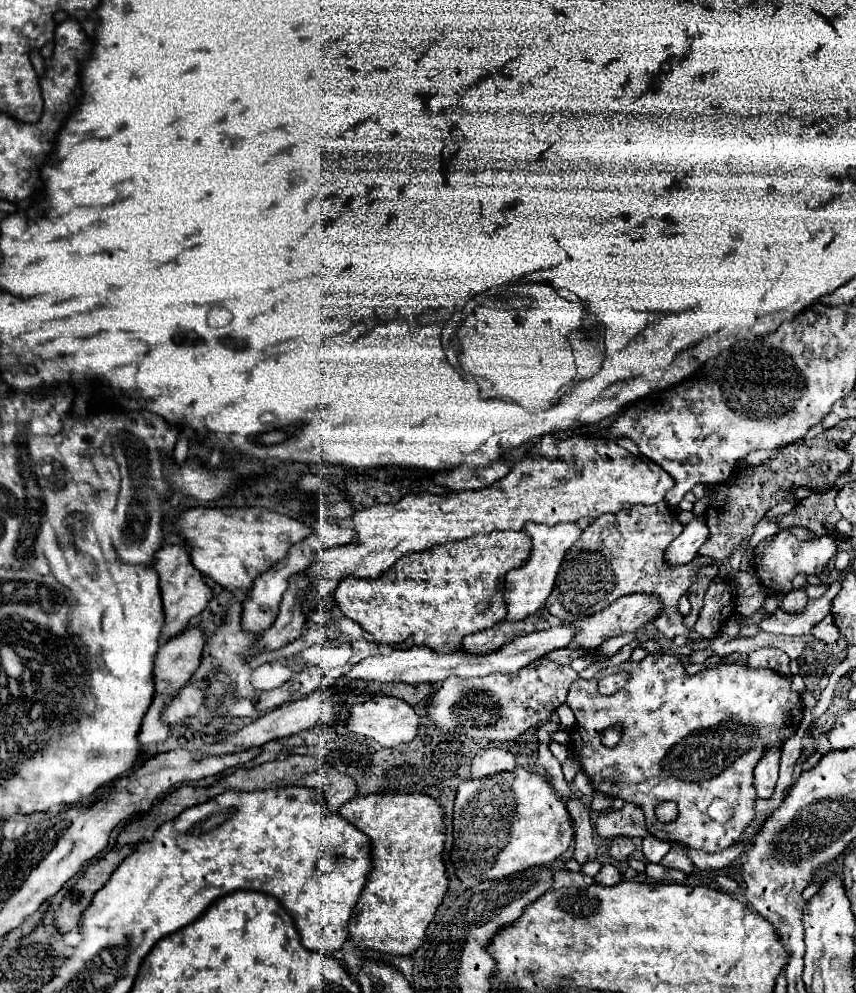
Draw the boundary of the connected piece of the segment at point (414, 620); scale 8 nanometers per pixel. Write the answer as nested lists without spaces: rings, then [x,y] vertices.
[[[524,530],[520,532],[490,532],[486,536],[472,536],[466,540],[432,546],[430,550],[408,554],[400,558],[380,578],[360,580],[344,578],[334,592],[336,604],[344,616],[356,620],[378,644],[390,644],[398,648],[428,646],[438,652],[454,652],[462,646],[462,640],[474,632],[486,630],[506,618],[506,600],[498,598],[504,594],[504,576],[522,566],[530,556],[530,538]]]

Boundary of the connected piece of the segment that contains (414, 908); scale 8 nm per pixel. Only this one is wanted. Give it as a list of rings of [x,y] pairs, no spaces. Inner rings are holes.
[[[368,794],[368,796],[356,796],[354,800],[346,802],[338,812],[358,830],[370,836],[372,860],[374,860],[370,878],[362,890],[362,896],[354,908],[354,916],[350,918],[348,924],[350,938],[358,948],[380,950],[386,954],[402,956],[416,952],[424,942],[428,924],[434,920],[440,904],[444,902],[450,884],[446,874],[446,864],[442,858],[446,842],[442,802],[428,794]]]

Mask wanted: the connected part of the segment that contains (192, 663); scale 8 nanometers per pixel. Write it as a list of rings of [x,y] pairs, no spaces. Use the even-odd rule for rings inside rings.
[[[188,624],[184,632],[164,642],[154,662],[156,694],[172,694],[184,688],[202,662],[204,646],[204,628],[198,624]]]

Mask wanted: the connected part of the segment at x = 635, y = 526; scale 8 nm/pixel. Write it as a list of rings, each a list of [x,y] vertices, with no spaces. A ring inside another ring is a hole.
[[[658,502],[656,506],[632,506],[618,514],[602,514],[602,518],[596,518],[566,552],[554,590],[544,606],[562,622],[576,622],[604,610],[620,596],[644,594],[662,602],[654,626],[666,638],[672,640],[680,634],[688,636],[690,630],[684,624],[684,614],[678,612],[678,600],[688,592],[700,568],[714,564],[714,560],[708,556],[696,556],[690,564],[668,564],[664,558],[666,548],[676,536],[680,536],[680,532],[682,524],[674,520],[666,502]]]

